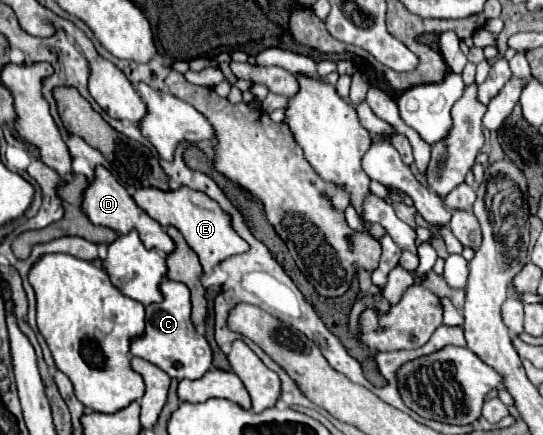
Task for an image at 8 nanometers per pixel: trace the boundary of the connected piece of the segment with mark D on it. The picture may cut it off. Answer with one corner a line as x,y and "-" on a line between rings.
101,165
95,167
95,179
89,181
89,185
83,191
81,209
91,219
93,225
103,225
103,227
109,227
109,229
113,229
117,233
129,233
131,229
137,229
139,239
143,239
143,245
147,249
157,249
157,251
161,251
165,255
175,249
175,245
173,245
171,237
165,233
165,229
157,221
153,221
143,209
139,209
135,205
135,201
131,199
131,195
125,191
125,187
119,185
117,179

